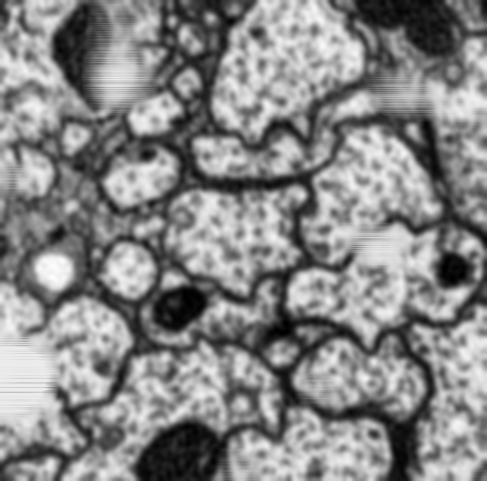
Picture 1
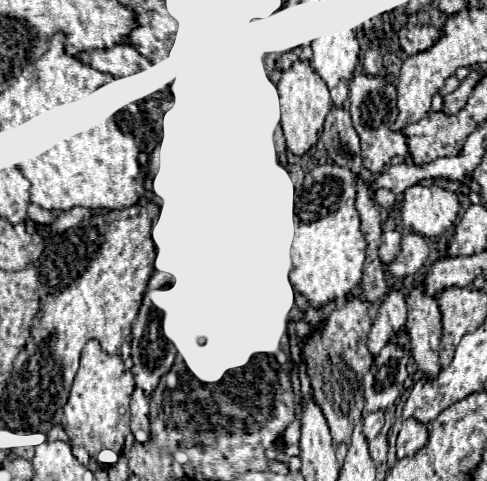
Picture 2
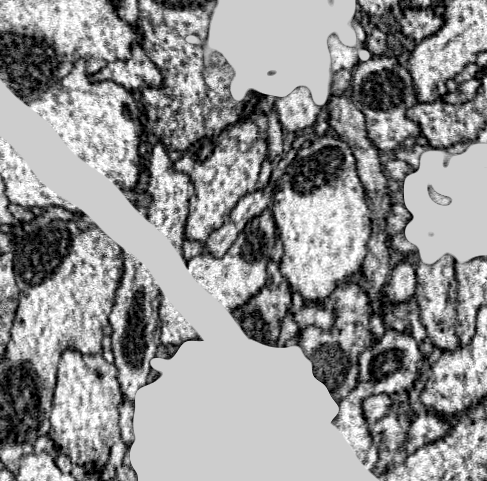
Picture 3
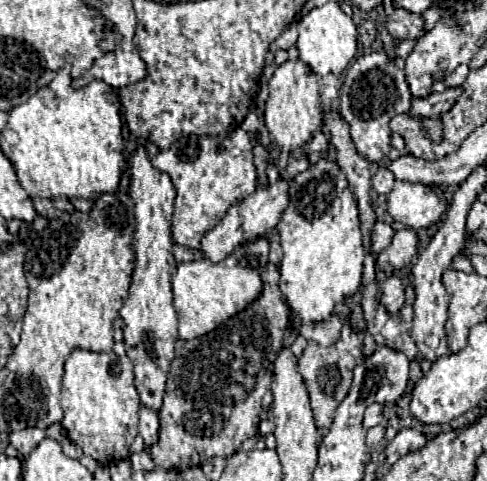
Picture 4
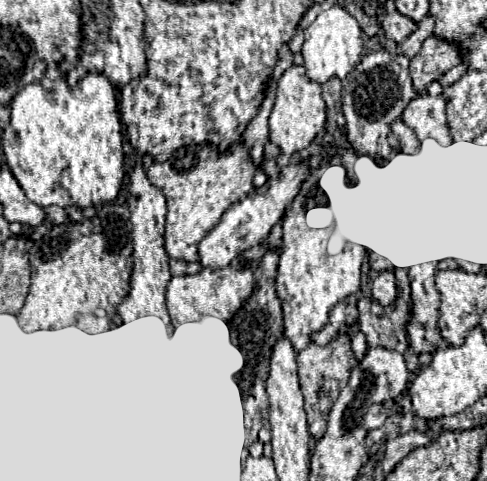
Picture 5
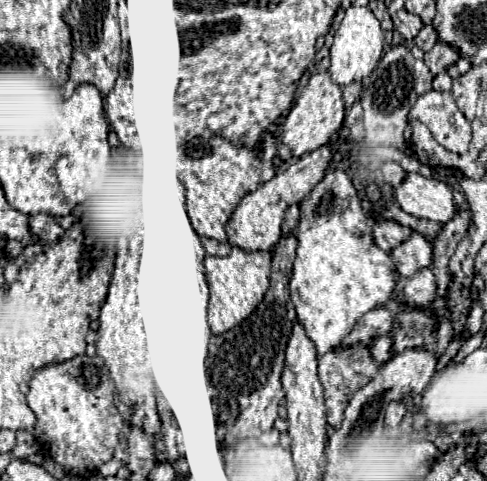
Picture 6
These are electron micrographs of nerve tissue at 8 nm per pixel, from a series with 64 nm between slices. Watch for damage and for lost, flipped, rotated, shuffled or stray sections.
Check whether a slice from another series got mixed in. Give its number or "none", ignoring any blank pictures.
1

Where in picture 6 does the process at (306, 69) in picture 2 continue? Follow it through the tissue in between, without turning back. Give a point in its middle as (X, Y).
(317, 114)

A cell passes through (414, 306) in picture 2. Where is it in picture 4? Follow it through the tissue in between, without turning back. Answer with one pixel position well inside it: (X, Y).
(430, 308)

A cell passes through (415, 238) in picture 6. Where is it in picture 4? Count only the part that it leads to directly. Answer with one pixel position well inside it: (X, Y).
(405, 244)

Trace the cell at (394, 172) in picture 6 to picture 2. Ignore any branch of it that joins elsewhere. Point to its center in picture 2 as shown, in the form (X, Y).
(384, 197)

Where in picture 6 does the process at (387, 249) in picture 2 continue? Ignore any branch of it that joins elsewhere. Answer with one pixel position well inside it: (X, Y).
(389, 233)

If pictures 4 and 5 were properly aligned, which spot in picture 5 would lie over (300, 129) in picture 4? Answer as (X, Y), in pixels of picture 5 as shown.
(304, 127)

